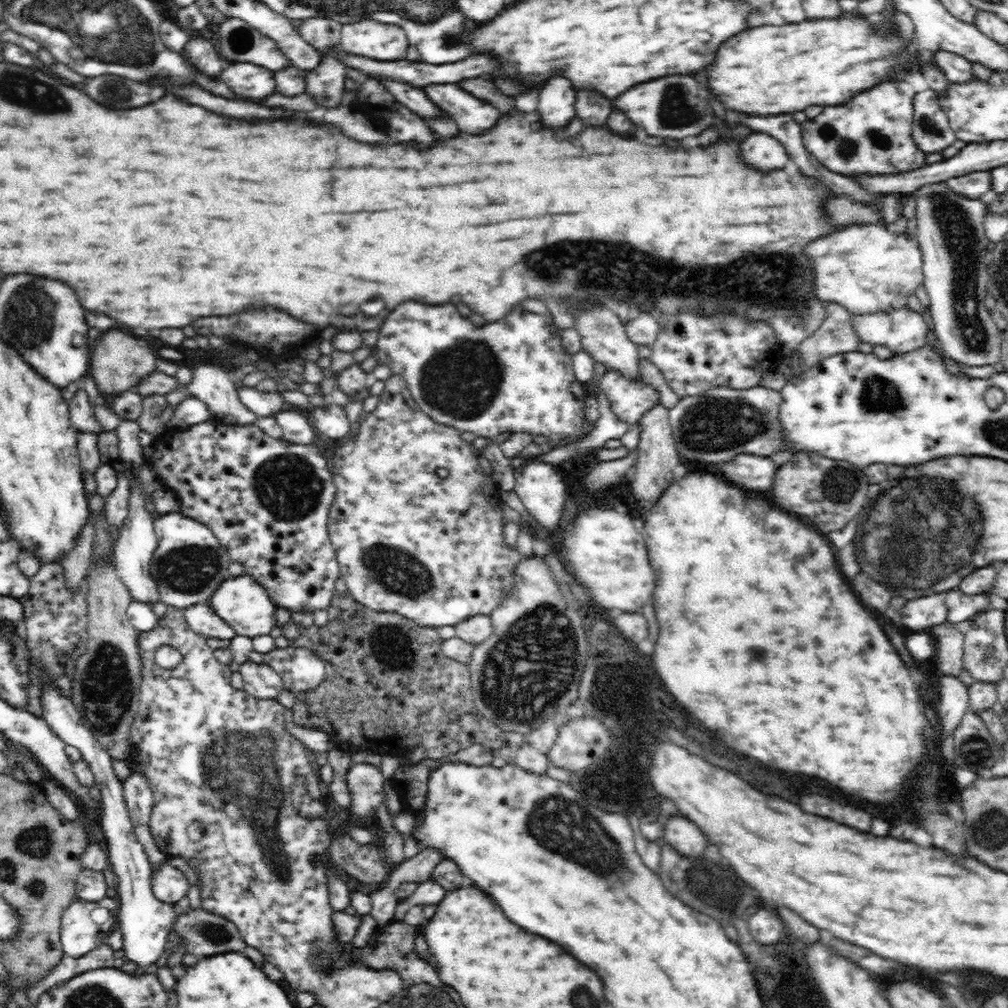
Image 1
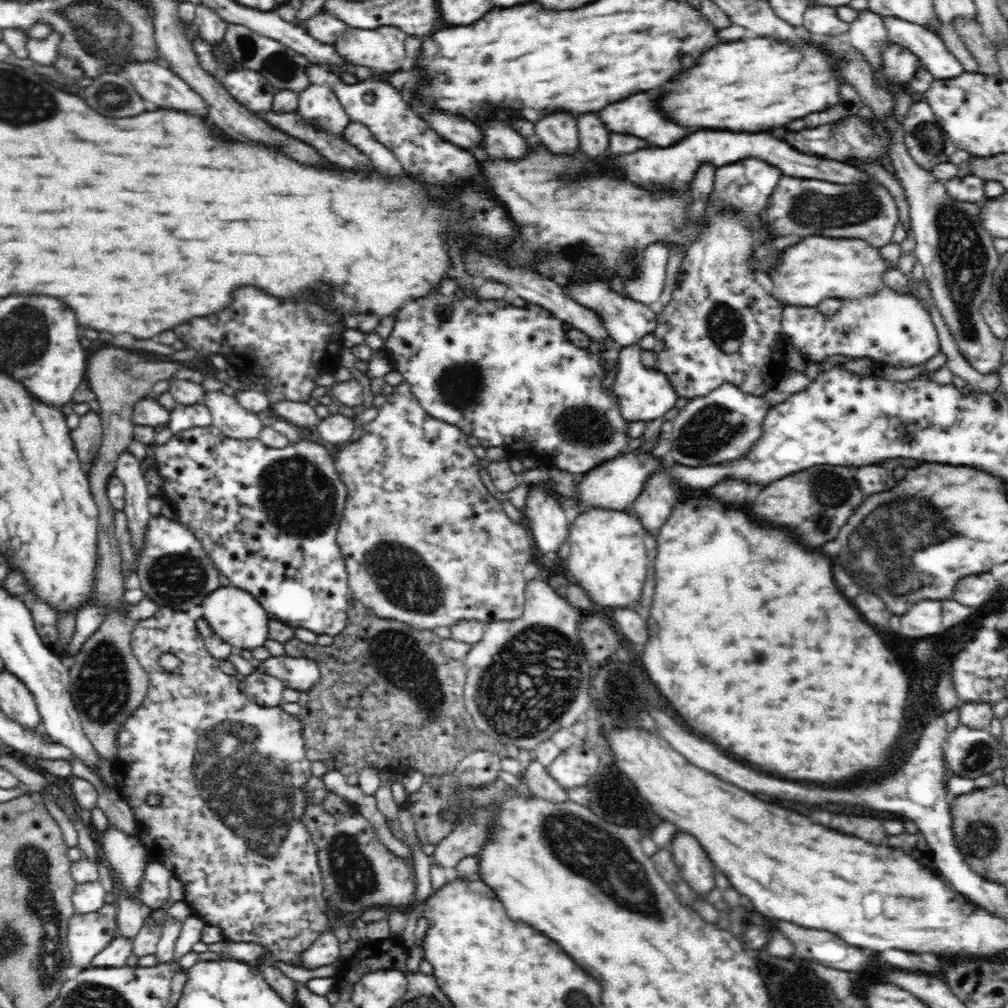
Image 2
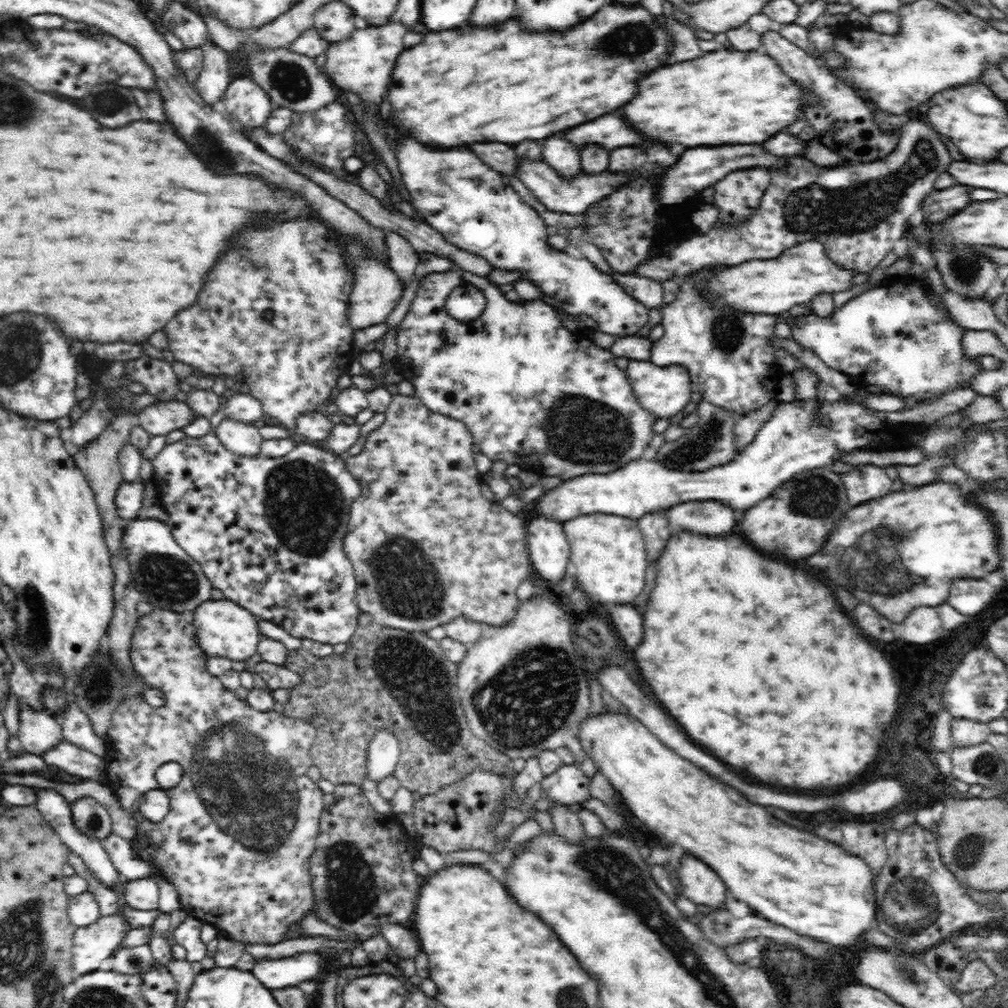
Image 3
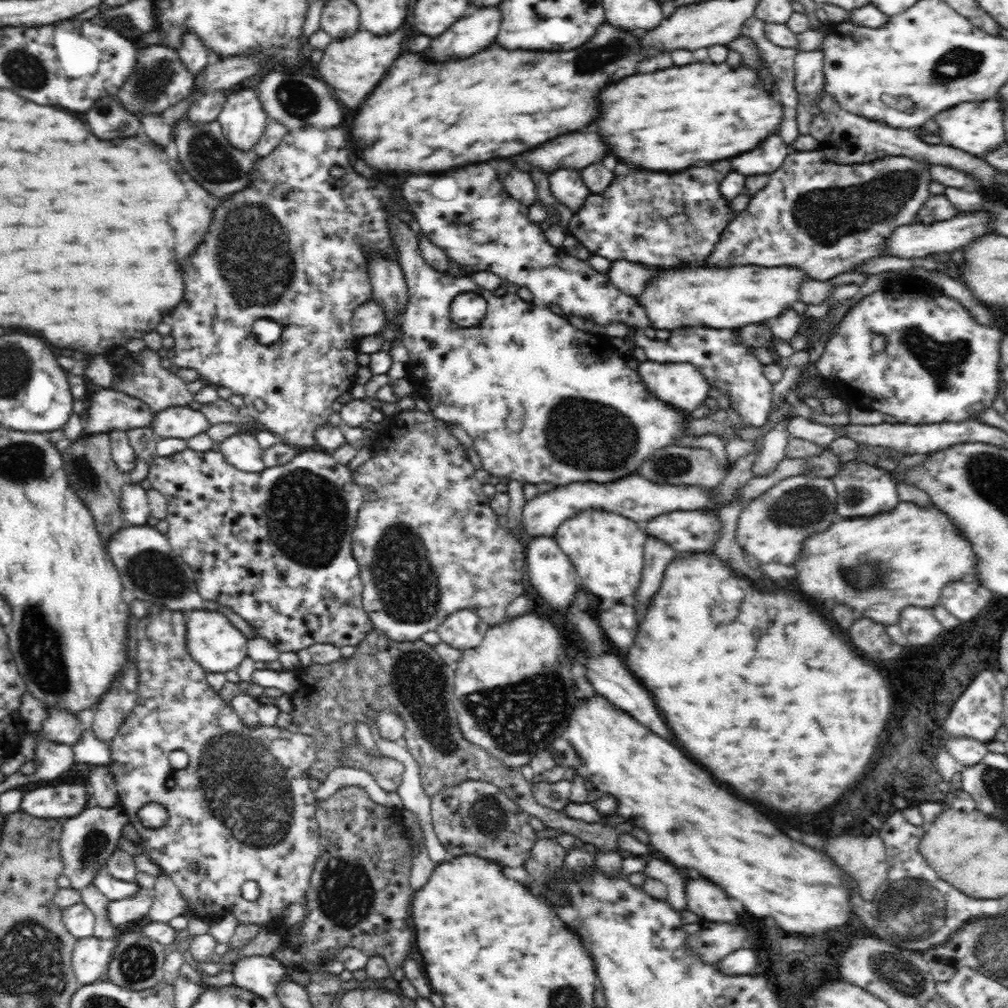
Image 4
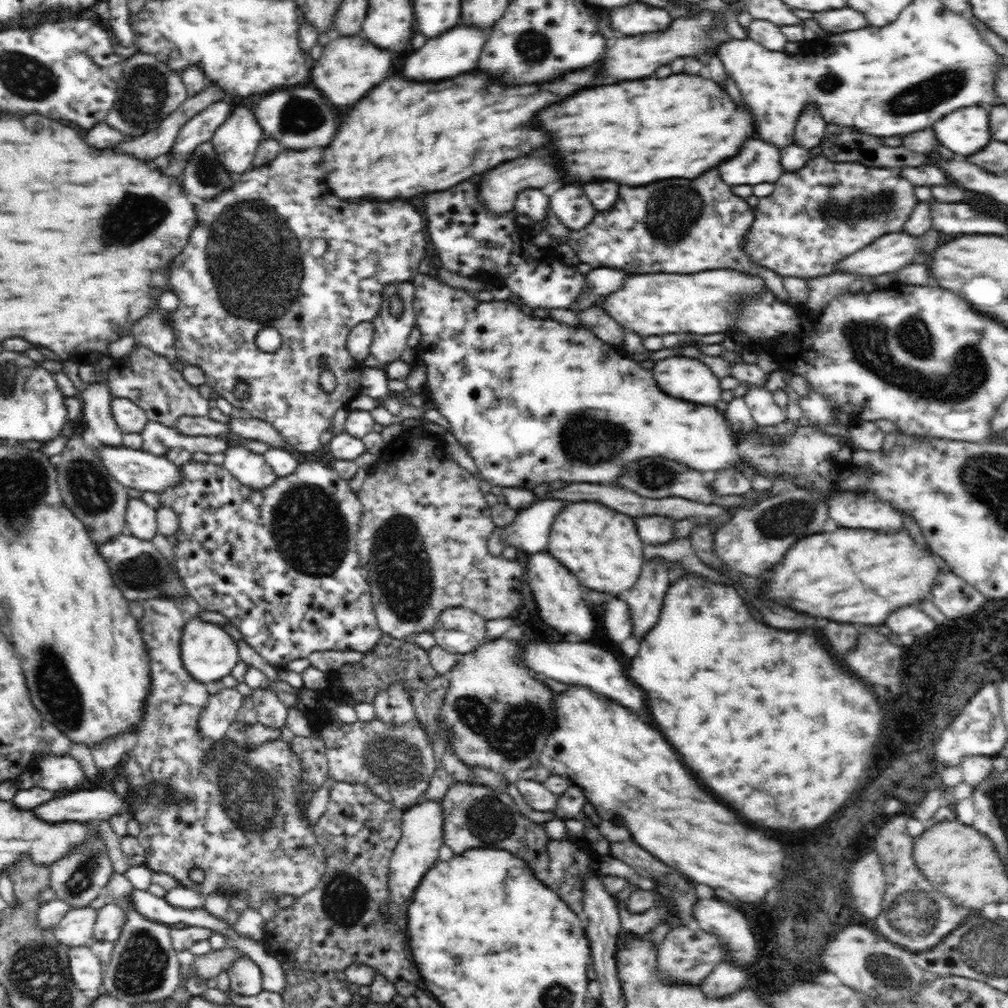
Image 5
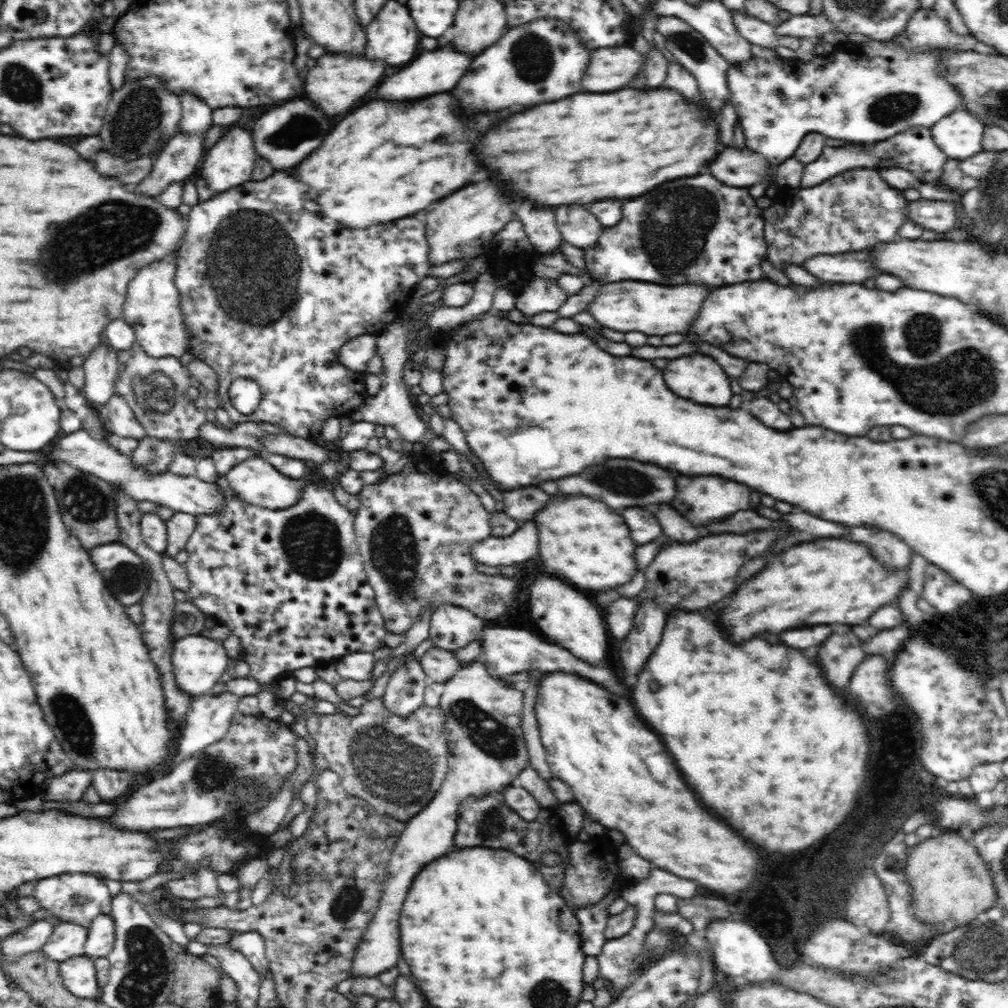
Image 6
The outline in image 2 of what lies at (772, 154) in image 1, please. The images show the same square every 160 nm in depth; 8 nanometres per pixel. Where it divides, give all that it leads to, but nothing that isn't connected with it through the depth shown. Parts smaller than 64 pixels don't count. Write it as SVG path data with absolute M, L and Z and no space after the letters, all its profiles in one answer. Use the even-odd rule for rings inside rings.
M754 158L740 160L716 170L716 200L708 202L708 210L702 218L708 220L708 224L704 224L700 240L688 248L680 266L684 268L684 284L672 292L671 301L657 314L653 332L657 339L652 350L655 356L654 368L669 376L680 397L708 396L708 393L724 383L734 385L745 393L765 397L766 392L783 378L786 356L770 353L770 350L778 348L778 336L782 334L783 306L768 294L762 284L756 282L757 277L752 276L752 270L748 268L748 256L752 256L752 246L756 242L756 236L752 236L752 224L760 220L760 212L768 206L766 198L772 194L780 178L782 172L778 168Z

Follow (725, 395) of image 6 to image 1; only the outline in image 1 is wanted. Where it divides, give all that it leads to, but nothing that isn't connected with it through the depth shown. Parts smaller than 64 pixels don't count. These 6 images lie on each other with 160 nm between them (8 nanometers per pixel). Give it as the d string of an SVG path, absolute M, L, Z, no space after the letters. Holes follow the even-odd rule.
M606 370L600 377L598 388L614 414L633 426L639 424L645 412L660 405L658 388L652 388L642 378L628 378L617 370Z

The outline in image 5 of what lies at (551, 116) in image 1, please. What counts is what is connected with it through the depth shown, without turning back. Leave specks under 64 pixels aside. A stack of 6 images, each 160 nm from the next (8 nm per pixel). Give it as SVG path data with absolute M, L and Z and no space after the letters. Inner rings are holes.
M564 186L549 198L552 214L570 231L583 229L593 220L596 209L580 186Z

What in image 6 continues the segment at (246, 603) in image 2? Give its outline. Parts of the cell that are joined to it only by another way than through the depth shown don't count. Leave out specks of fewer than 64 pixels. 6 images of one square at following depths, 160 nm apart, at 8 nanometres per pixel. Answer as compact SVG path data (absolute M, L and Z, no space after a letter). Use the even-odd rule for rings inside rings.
M185 636L172 646L172 672L175 673L176 684L179 685L180 691L194 698L208 695L214 684L221 680L220 676L227 671L229 659L222 642L204 636Z

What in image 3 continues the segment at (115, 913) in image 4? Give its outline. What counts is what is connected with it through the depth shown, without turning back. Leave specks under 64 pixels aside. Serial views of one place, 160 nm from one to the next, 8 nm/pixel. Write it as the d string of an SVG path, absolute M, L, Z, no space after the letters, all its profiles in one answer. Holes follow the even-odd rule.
M152 875L128 881L124 884L124 902L130 909L156 910L158 906L158 885Z

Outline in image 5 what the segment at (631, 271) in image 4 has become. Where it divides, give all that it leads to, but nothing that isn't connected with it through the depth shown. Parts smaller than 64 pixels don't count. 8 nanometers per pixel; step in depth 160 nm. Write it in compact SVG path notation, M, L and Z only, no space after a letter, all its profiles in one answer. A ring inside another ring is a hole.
M600 267L590 270L585 276L587 277L586 294L568 309L578 312L592 307L599 298L604 298L610 293L620 290L629 274L620 269Z

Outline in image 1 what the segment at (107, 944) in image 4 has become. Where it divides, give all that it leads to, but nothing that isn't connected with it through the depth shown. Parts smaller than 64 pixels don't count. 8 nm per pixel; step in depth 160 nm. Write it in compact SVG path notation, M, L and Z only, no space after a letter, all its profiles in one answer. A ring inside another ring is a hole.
M104 897L98 902L75 900L61 918L61 942L66 957L79 959L104 943L117 923L119 901ZM104 908L104 924L96 924L92 910Z

